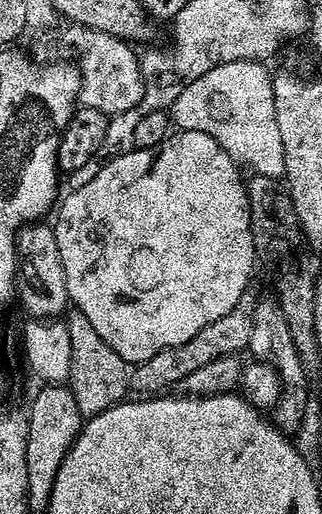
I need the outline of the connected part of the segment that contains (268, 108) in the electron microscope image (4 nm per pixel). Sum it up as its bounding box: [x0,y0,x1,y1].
[171,60,285,180]

